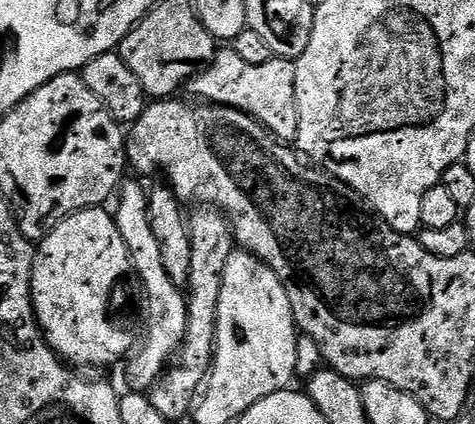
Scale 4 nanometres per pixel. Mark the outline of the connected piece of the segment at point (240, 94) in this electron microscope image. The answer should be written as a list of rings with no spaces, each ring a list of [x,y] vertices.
[[[233,49],[219,50],[210,65],[203,71],[199,71],[190,80],[188,91],[194,94],[191,96],[207,103],[218,103],[222,107],[235,107],[237,111],[248,113],[253,119],[265,125],[277,139],[287,145],[294,145],[298,142],[298,130],[300,129],[300,113],[296,105],[296,69],[294,64],[295,60],[275,57],[269,59],[264,65],[252,65],[249,61],[236,57]]]

